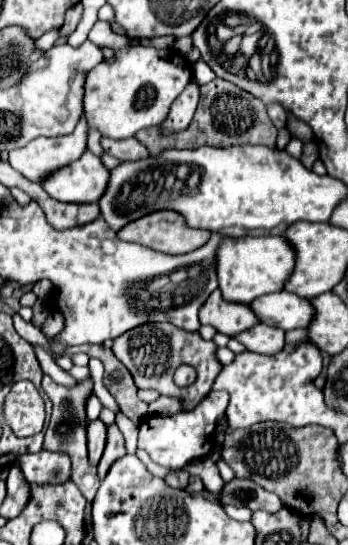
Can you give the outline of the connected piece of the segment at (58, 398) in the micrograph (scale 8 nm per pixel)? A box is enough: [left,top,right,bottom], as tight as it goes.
[42,374,98,498]

